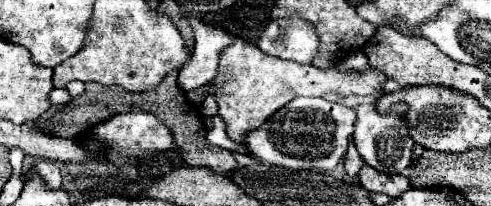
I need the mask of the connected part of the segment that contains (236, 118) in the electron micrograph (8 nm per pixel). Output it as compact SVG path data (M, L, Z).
M233 38L219 58L217 76L209 82L213 96L219 104L219 116L227 122L227 134L233 140L243 138L245 132L259 128L269 116L273 116L281 106L291 102L297 96L325 96L327 92L339 92L341 96L347 94L373 94L375 90L383 88L387 76L379 70L371 68L363 74L343 74L335 68L321 70L315 66L301 66L297 62L279 60L275 56L263 54L255 44L245 42L243 38Z

